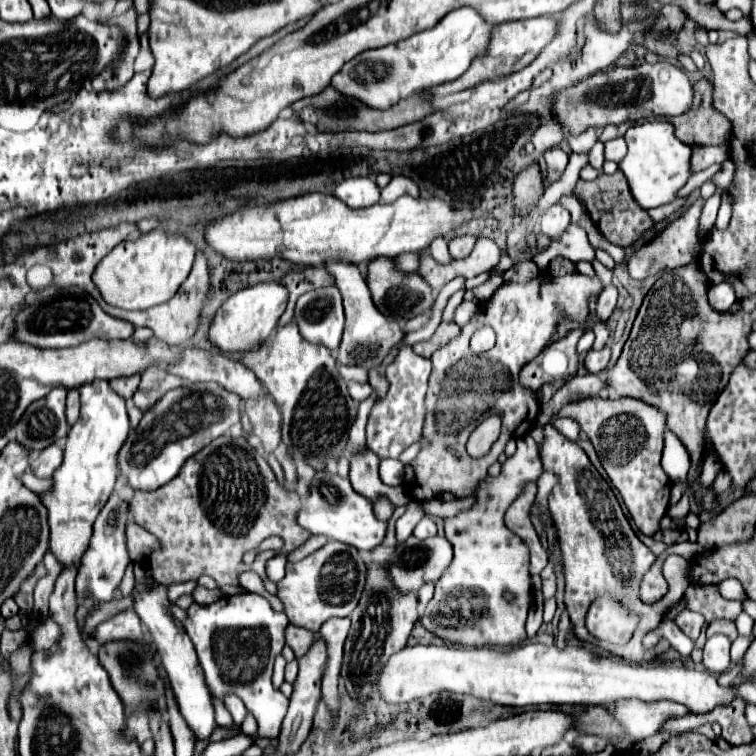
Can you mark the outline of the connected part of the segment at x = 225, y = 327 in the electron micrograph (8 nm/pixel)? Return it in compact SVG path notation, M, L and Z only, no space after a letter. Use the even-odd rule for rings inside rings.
M276 280L270 282L258 282L250 284L238 292L234 292L216 312L216 316L210 322L208 340L218 346L224 352L254 352L262 346L262 342L274 332L278 318L282 316L286 308L286 288L280 288Z

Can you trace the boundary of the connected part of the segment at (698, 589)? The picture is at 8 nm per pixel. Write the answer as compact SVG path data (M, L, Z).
M690 586L684 598L686 608L704 614L706 622L712 622L716 618L736 620L740 614L740 602L718 596L716 586Z

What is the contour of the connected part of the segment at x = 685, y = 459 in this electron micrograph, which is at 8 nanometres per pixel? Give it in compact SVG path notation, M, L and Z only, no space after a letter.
M670 430L664 434L664 454L662 454L662 468L668 474L670 481L674 482L686 478L690 468L690 456L684 444L676 434Z

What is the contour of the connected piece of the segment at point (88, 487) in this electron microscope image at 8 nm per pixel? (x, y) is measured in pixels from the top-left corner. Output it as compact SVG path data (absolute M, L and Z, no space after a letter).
M94 380L92 384L82 386L80 398L80 420L68 432L62 466L58 466L52 474L52 488L38 494L48 510L50 552L56 556L62 568L68 564L78 568L84 552L90 548L92 524L114 490L118 476L118 452L130 430L126 400L110 388L110 382Z

